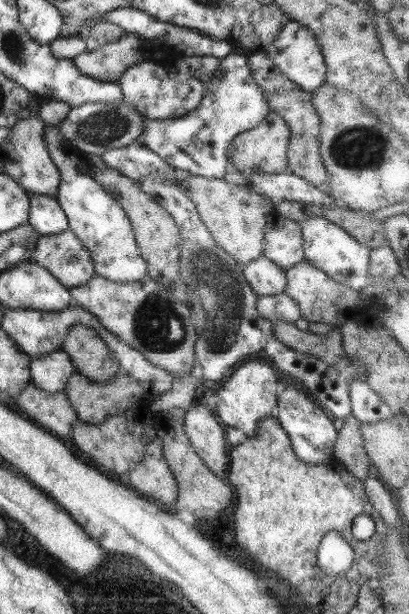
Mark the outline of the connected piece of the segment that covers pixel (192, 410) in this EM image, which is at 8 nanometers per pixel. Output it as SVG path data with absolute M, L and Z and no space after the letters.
M204 405L192 406L185 411L185 433L203 463L221 479L229 470L226 427L217 415Z

